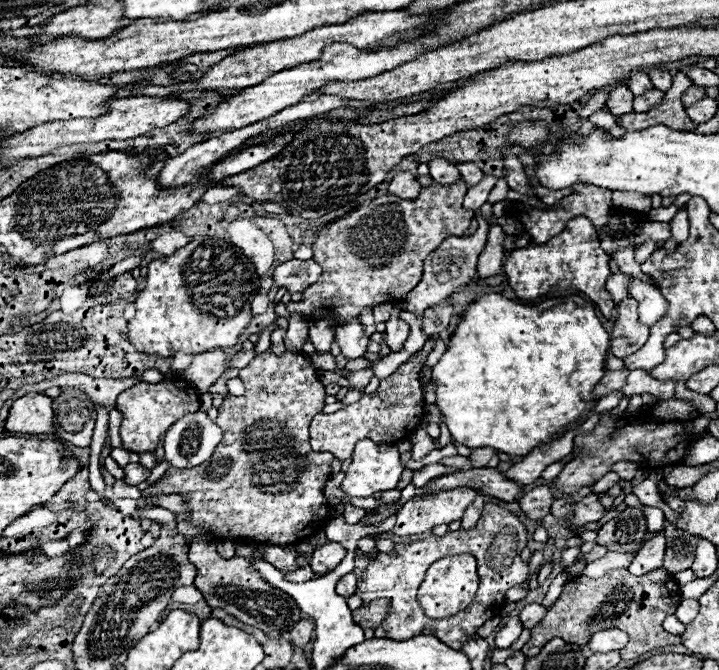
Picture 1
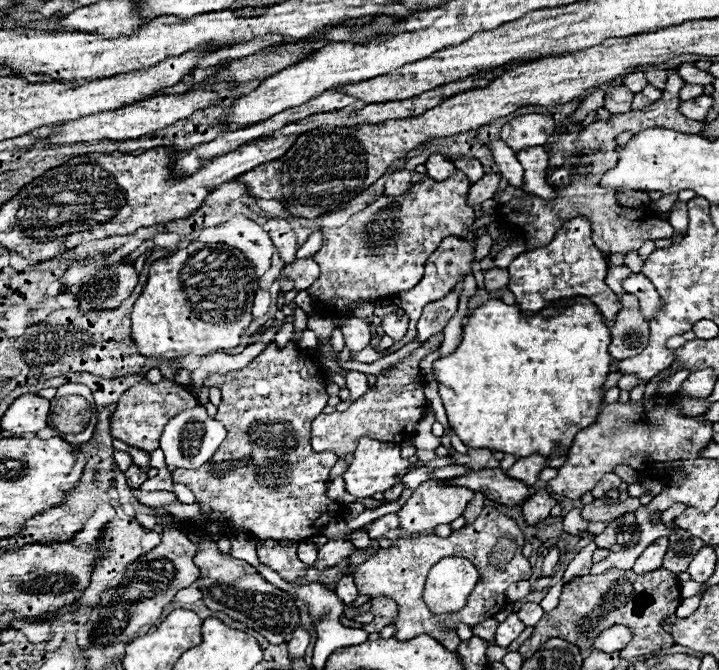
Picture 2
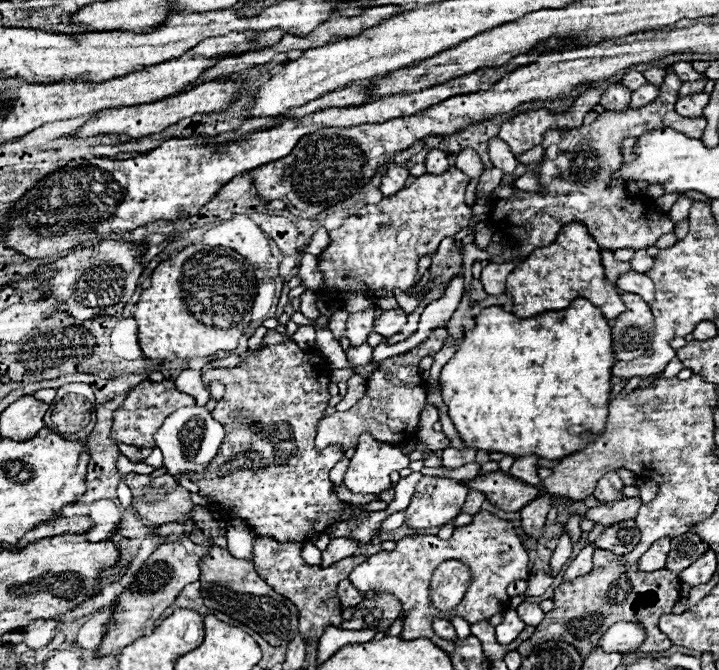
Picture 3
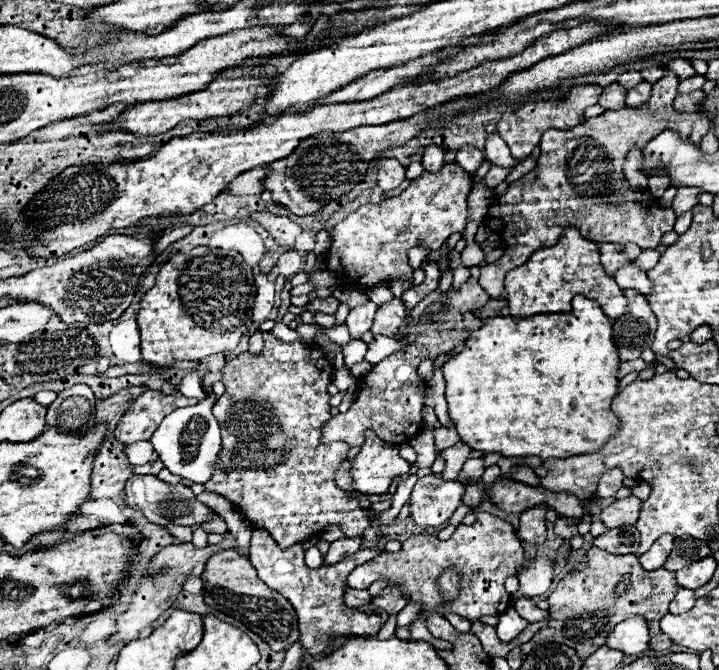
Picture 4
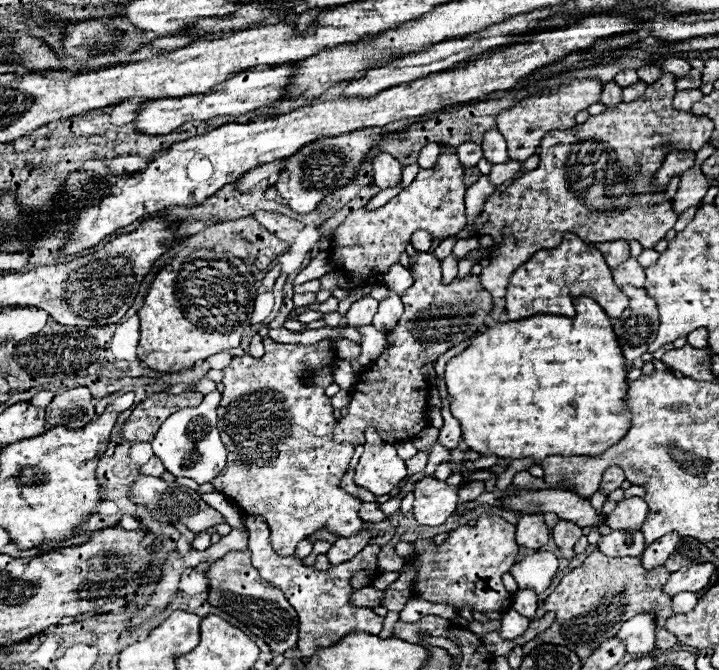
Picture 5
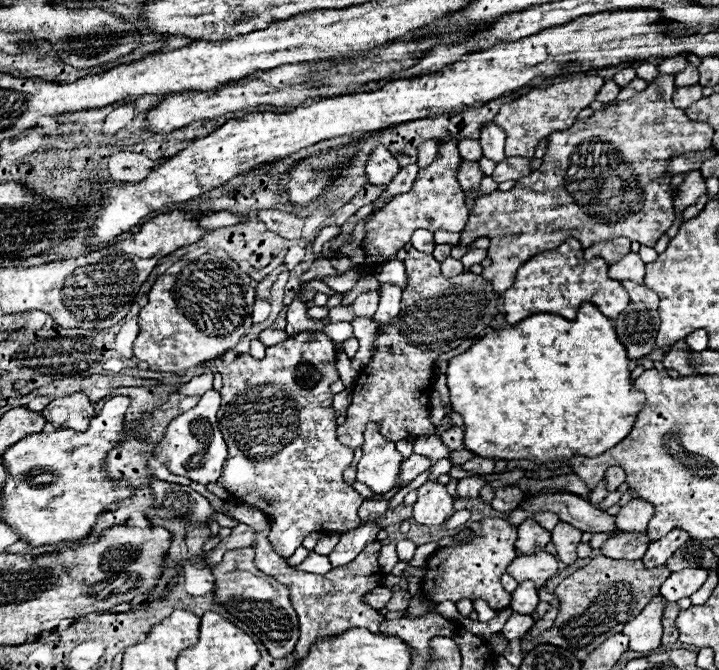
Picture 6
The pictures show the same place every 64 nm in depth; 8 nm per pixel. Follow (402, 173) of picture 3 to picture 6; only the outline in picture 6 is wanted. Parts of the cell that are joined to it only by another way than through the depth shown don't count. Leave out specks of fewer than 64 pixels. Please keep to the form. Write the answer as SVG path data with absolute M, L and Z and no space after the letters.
M378 146L370 158L368 158L368 164L366 164L366 172L368 172L368 180L370 184L376 184L376 186L388 186L394 176L398 174L400 166L396 162L396 158L384 148L384 146Z

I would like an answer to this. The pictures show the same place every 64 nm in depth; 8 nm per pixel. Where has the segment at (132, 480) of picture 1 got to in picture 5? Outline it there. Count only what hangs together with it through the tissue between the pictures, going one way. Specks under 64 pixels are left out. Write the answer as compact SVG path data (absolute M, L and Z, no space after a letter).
M138 476L138 480L134 484L130 484L130 490L128 490L128 498L134 502L134 504L144 504L152 514L152 520L158 520L158 522L168 522L168 524L182 524L186 528L190 528L192 532L202 532L202 530L208 530L212 528L214 524L220 524L224 522L222 514L216 512L214 508L210 508L196 490L192 488L186 488L186 486L180 486L176 482L164 482L162 478L156 478L156 476Z

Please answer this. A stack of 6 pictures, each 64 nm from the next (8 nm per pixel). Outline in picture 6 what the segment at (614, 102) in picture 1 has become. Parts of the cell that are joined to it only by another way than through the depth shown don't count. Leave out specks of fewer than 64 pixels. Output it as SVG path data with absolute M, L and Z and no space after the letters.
M606 80L604 86L602 86L602 90L598 92L598 100L602 104L614 104L616 98L618 98L618 94L620 94L620 90L622 88L618 84L612 84L612 80Z

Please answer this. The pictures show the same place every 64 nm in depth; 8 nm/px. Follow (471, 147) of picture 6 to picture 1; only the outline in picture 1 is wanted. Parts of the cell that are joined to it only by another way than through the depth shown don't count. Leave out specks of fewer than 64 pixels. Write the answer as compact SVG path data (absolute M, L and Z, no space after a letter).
M474 162L460 164L460 166L458 166L458 170L460 170L460 174L462 174L462 180L466 182L466 186L468 186L468 188L472 188L474 184L478 184L478 182L484 178L482 170L480 170L480 168L478 168Z

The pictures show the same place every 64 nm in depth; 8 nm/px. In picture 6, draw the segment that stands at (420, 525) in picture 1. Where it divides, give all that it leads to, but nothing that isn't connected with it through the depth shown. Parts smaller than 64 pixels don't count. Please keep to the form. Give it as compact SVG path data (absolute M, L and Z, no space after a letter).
M428 480L418 488L414 520L426 526L440 526L454 514L454 502L444 484Z

